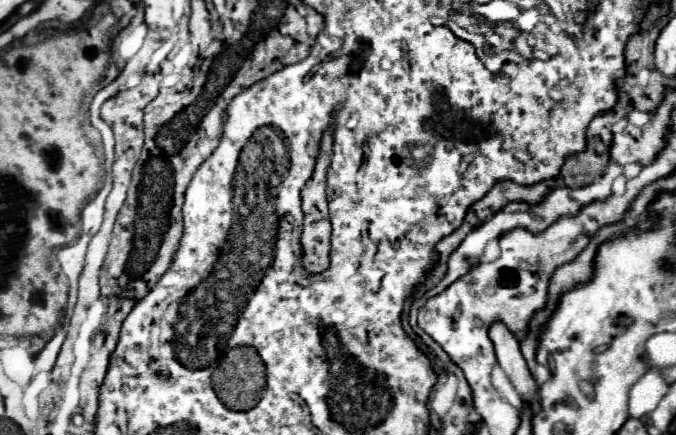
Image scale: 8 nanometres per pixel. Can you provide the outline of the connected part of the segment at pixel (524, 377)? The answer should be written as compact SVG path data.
M502 323L492 325L490 339L494 341L496 359L504 369L506 377L510 379L510 383L514 385L516 393L524 403L534 405L538 399L538 385L526 367L526 361L520 353L520 343L516 341L516 337L512 337L512 333Z

